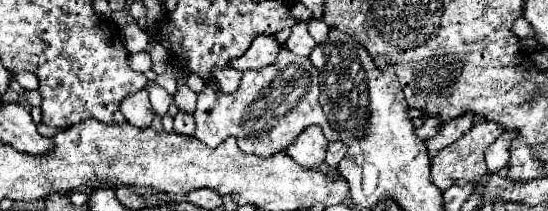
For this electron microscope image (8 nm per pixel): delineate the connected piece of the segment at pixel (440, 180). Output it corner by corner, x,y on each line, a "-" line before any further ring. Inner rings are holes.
478,122
474,124
464,136
460,136
456,142
452,142
450,146
442,148
436,152
436,156
432,158
432,182
444,192
450,186
458,186
458,184
468,184
468,182
478,182
482,178
482,174
486,174
486,162
484,162
484,150
504,132
504,128
496,122

